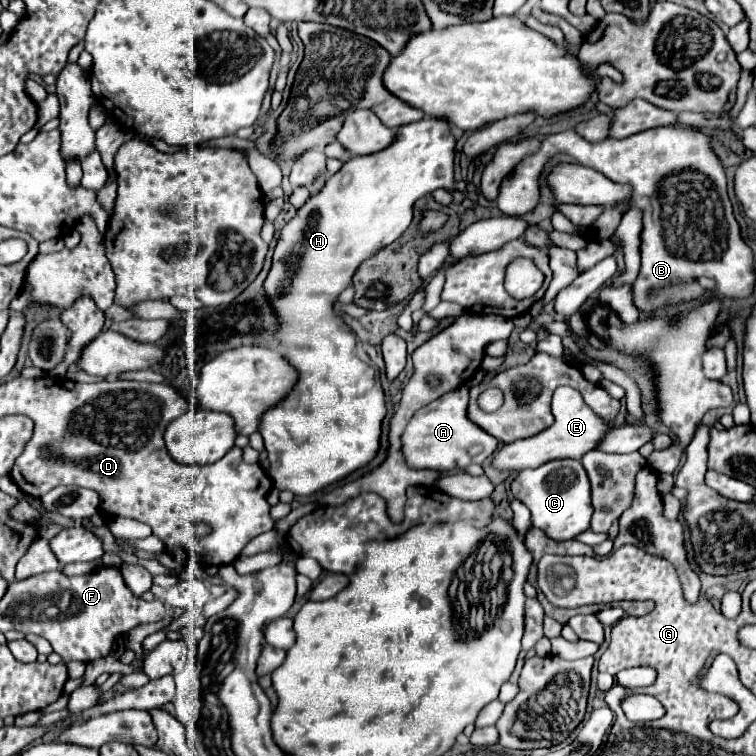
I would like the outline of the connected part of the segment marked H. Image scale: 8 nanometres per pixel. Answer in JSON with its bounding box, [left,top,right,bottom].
[257,117,468,495]

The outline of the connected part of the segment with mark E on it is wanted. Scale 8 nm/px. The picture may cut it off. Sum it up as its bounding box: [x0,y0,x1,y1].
[491,387,611,471]

